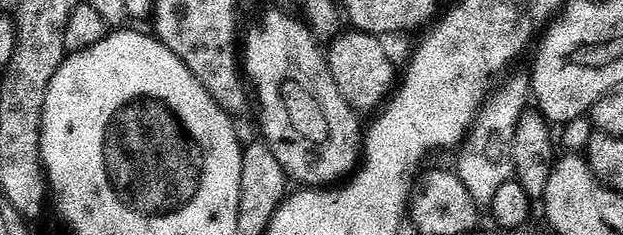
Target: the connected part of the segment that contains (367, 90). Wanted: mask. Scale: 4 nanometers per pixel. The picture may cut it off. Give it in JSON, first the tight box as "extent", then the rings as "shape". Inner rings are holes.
{"extent":[326,29,398,113],"shape":[[[355,29],[349,32],[349,35],[341,33],[331,40],[326,51],[328,68],[334,77],[334,85],[338,85],[338,93],[342,93],[346,105],[350,105],[358,113],[372,110],[375,112],[389,98],[397,82],[398,71],[396,75],[396,67],[384,48],[385,40],[381,36],[367,35],[366,32]]]}

